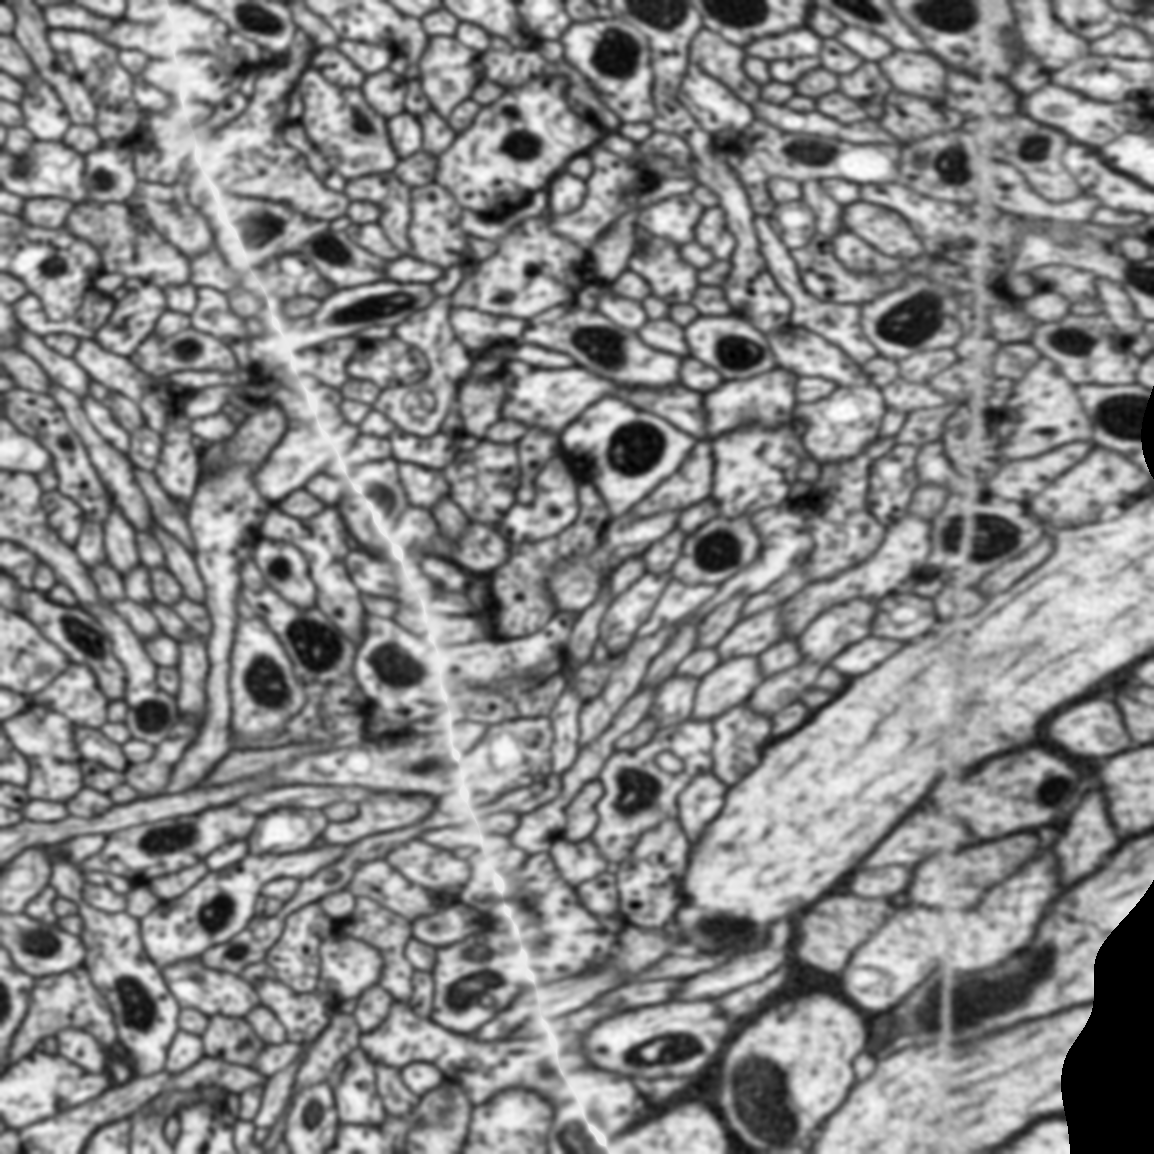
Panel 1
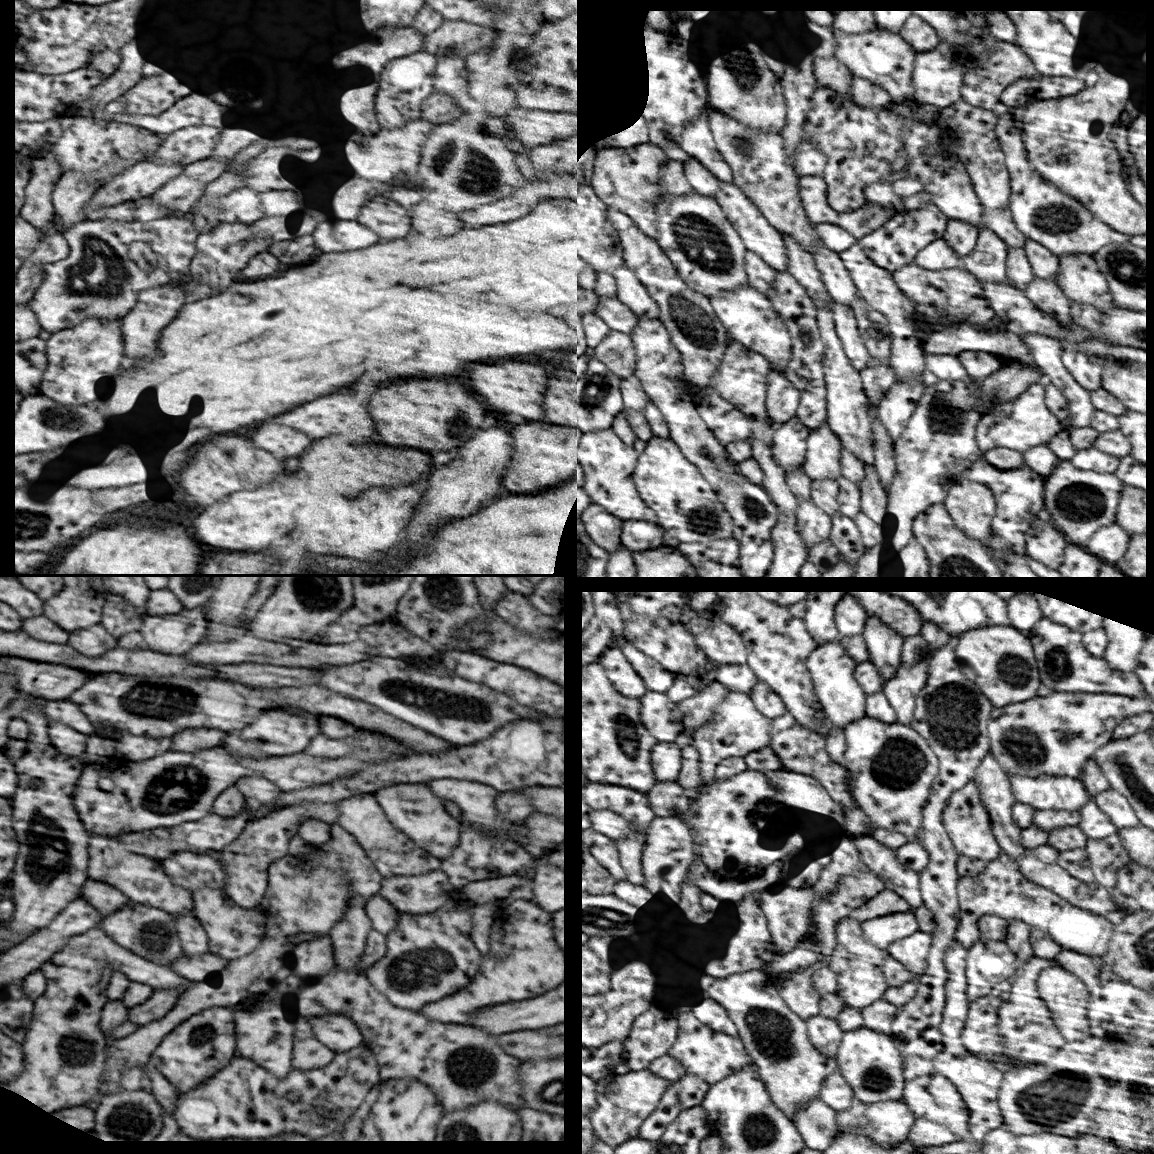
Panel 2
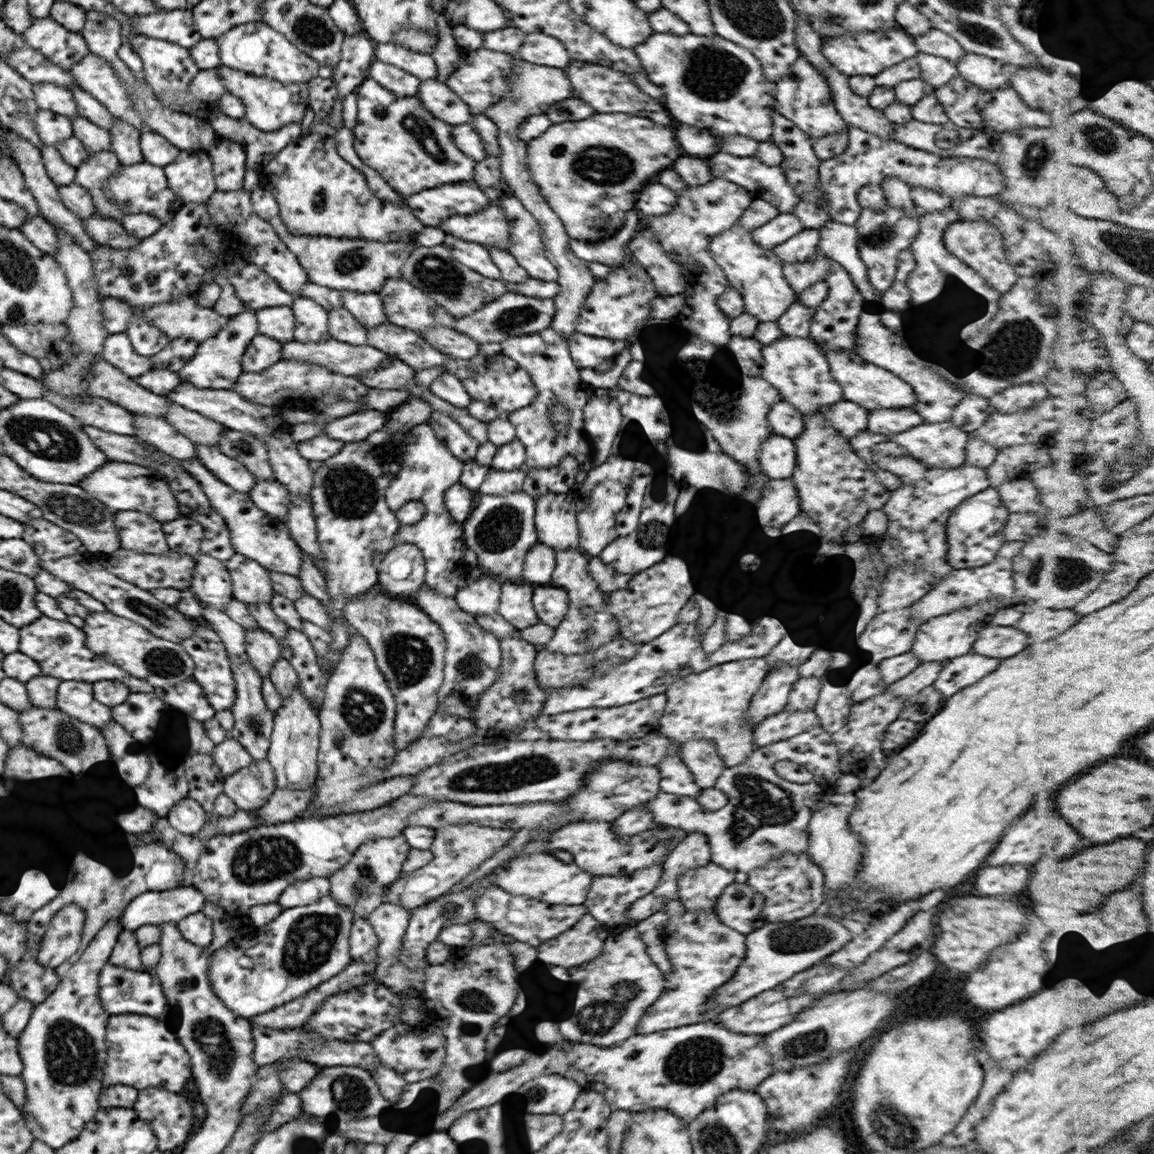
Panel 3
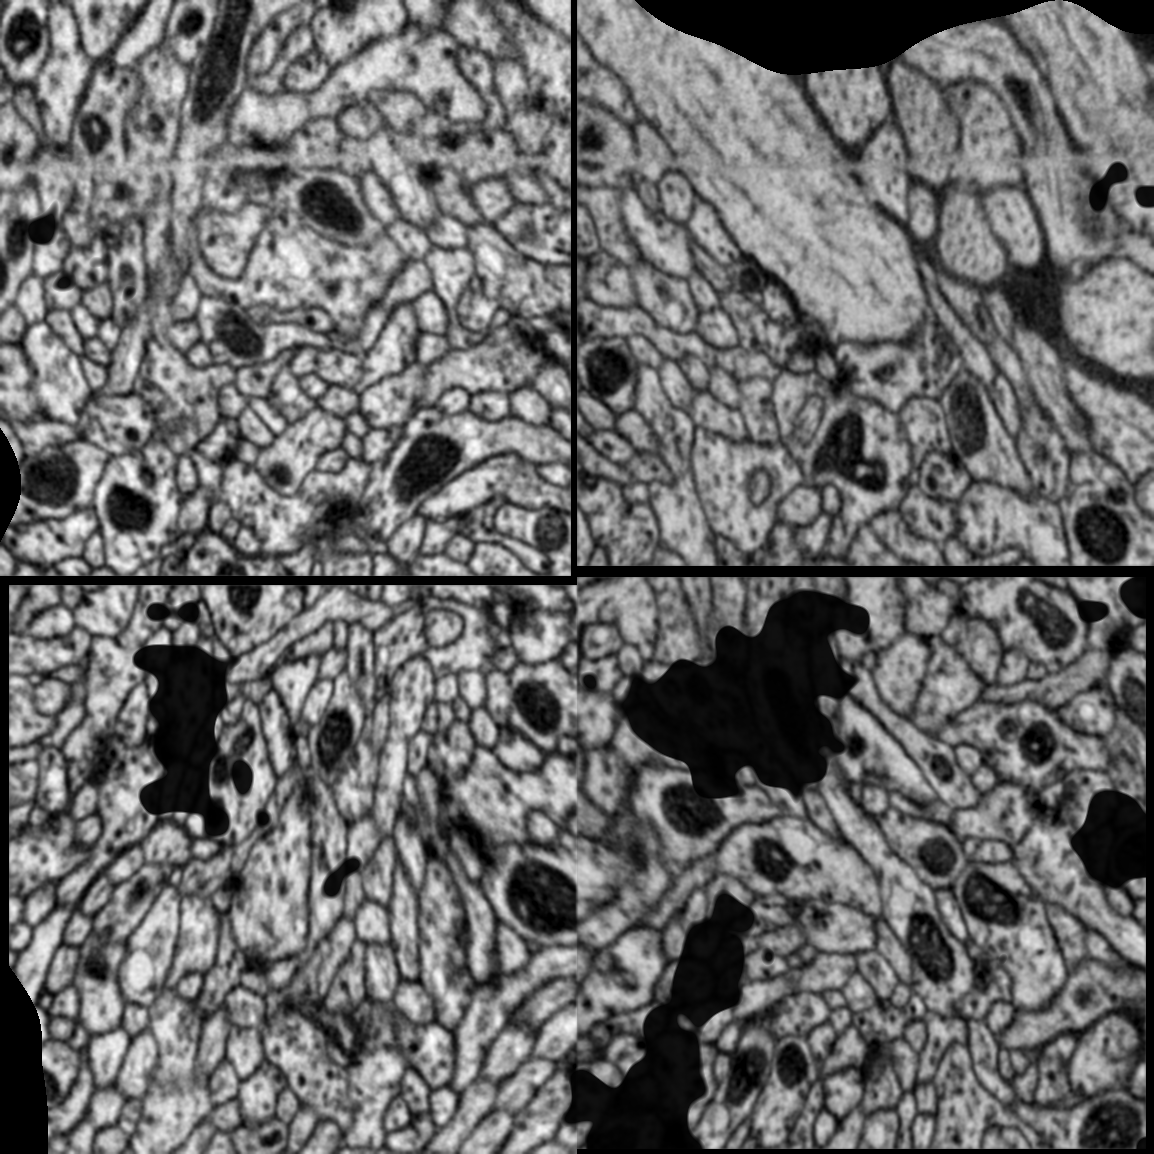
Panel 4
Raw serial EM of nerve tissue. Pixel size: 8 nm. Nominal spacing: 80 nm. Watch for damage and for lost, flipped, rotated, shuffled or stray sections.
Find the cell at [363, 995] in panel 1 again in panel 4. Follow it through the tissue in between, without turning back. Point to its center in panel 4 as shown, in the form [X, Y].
[1092, 714]

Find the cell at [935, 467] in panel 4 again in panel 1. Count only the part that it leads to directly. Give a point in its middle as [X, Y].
[599, 895]

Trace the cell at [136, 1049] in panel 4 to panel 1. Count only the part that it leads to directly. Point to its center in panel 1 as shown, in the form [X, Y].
[118, 115]

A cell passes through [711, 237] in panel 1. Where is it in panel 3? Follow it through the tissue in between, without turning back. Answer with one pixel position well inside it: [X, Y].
[802, 248]

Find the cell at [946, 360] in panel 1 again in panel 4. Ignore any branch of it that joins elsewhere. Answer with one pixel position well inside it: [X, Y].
[380, 204]

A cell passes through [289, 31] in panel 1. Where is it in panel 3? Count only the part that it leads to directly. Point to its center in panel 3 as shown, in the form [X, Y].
[311, 29]

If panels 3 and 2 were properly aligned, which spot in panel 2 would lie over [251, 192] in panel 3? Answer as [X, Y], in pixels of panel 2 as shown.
[998, 120]

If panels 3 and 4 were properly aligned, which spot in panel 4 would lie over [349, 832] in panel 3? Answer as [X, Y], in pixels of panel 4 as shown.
[885, 868]

